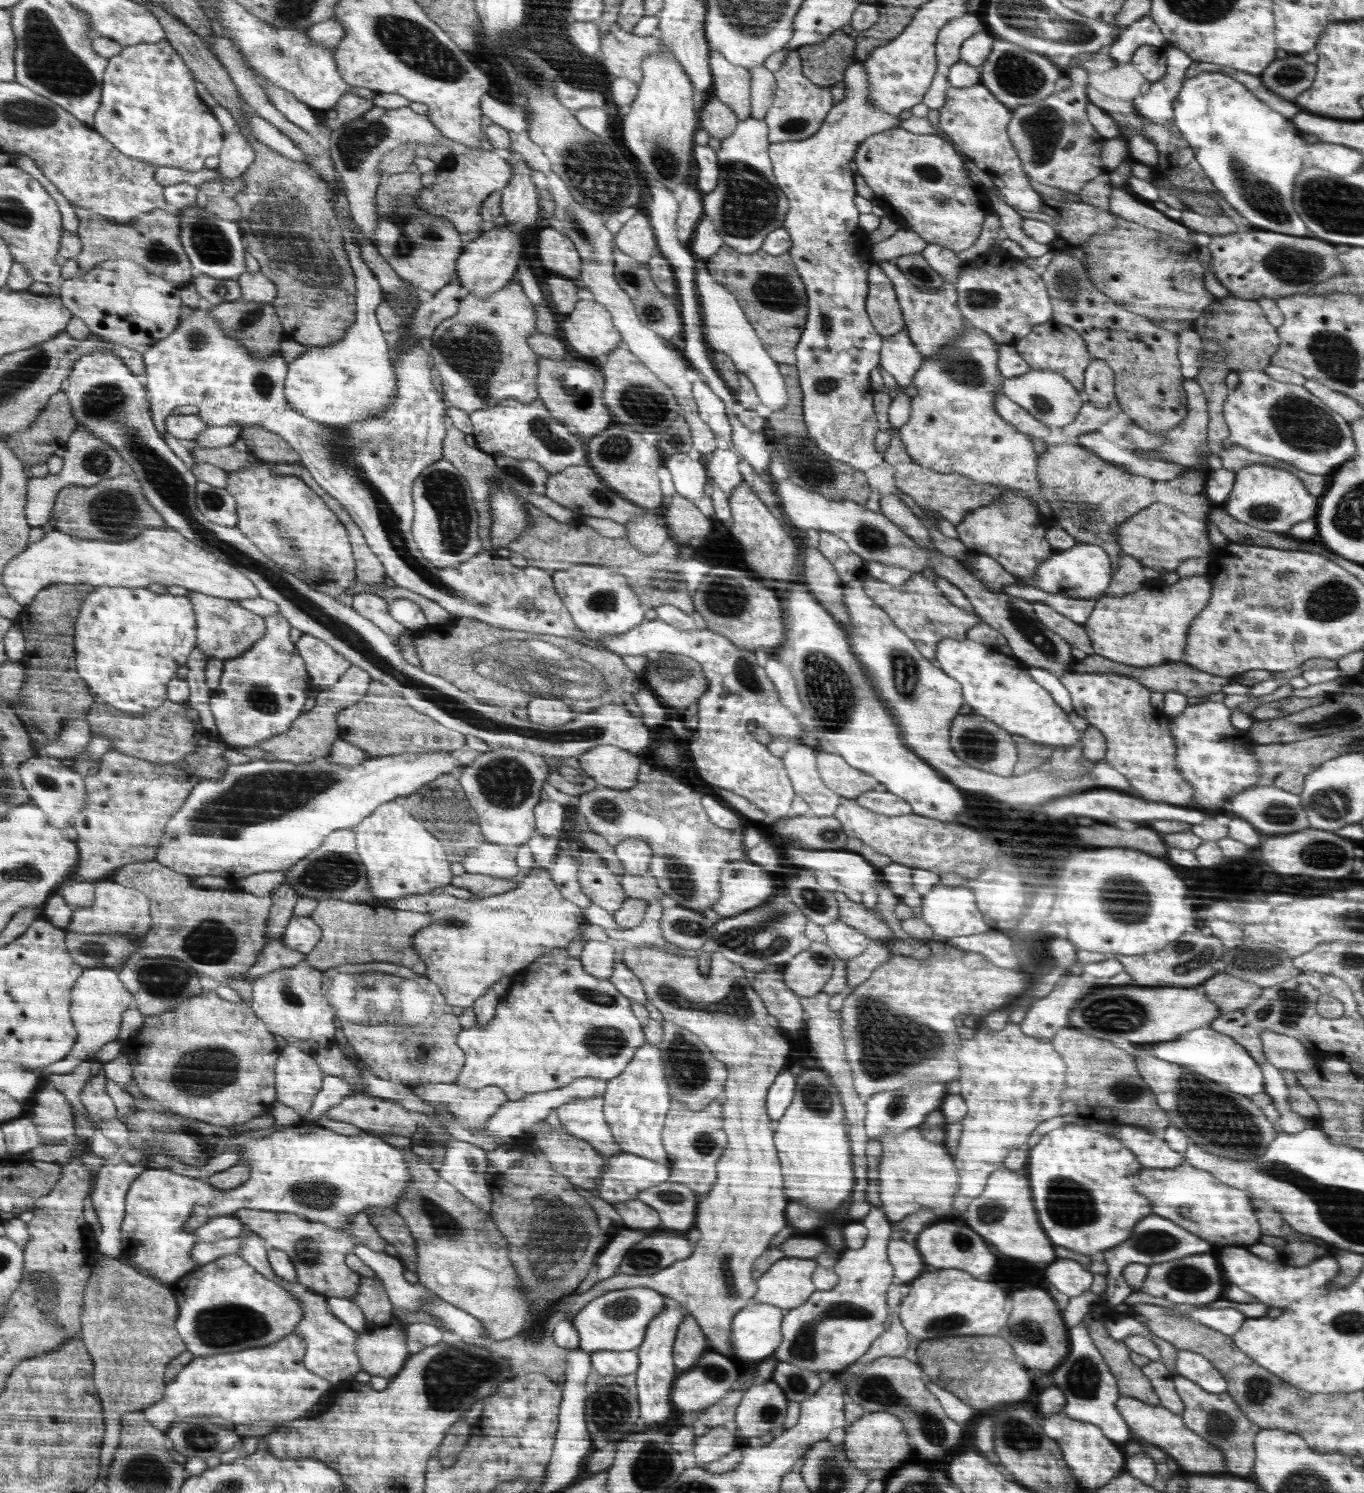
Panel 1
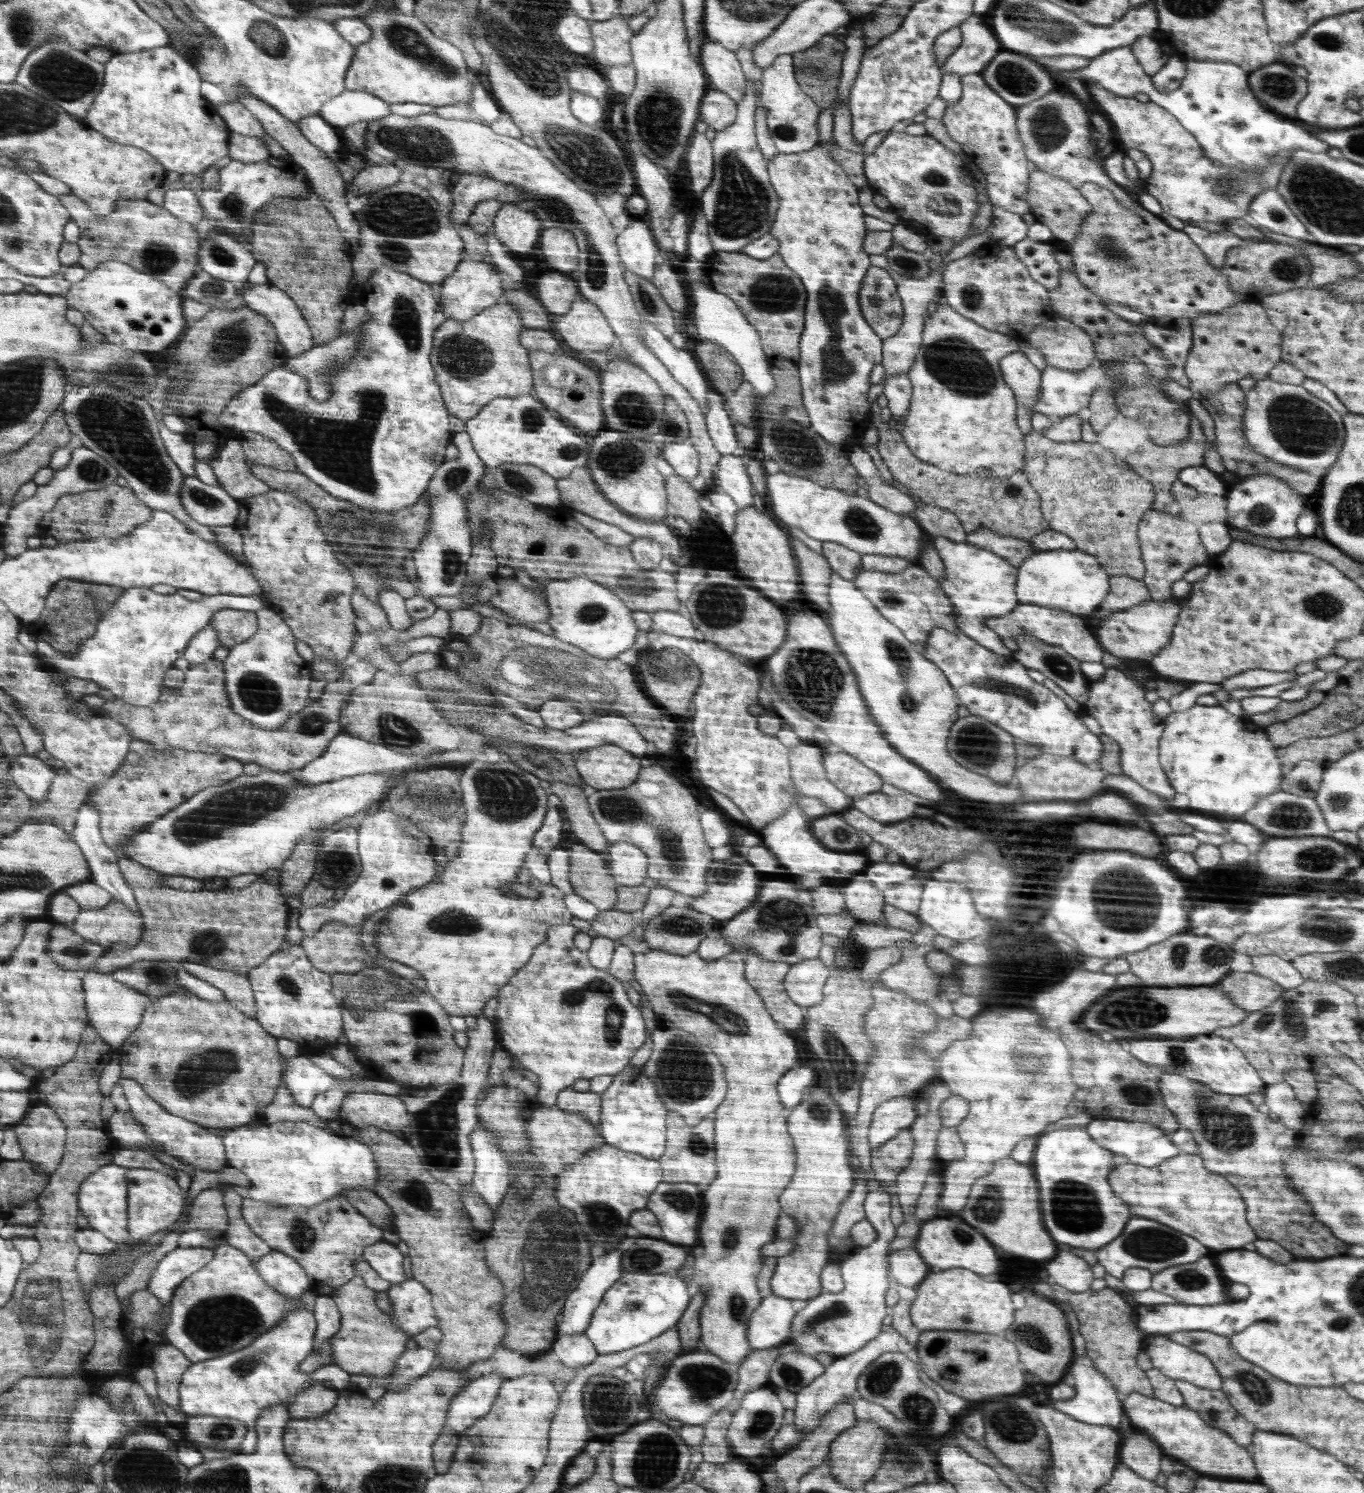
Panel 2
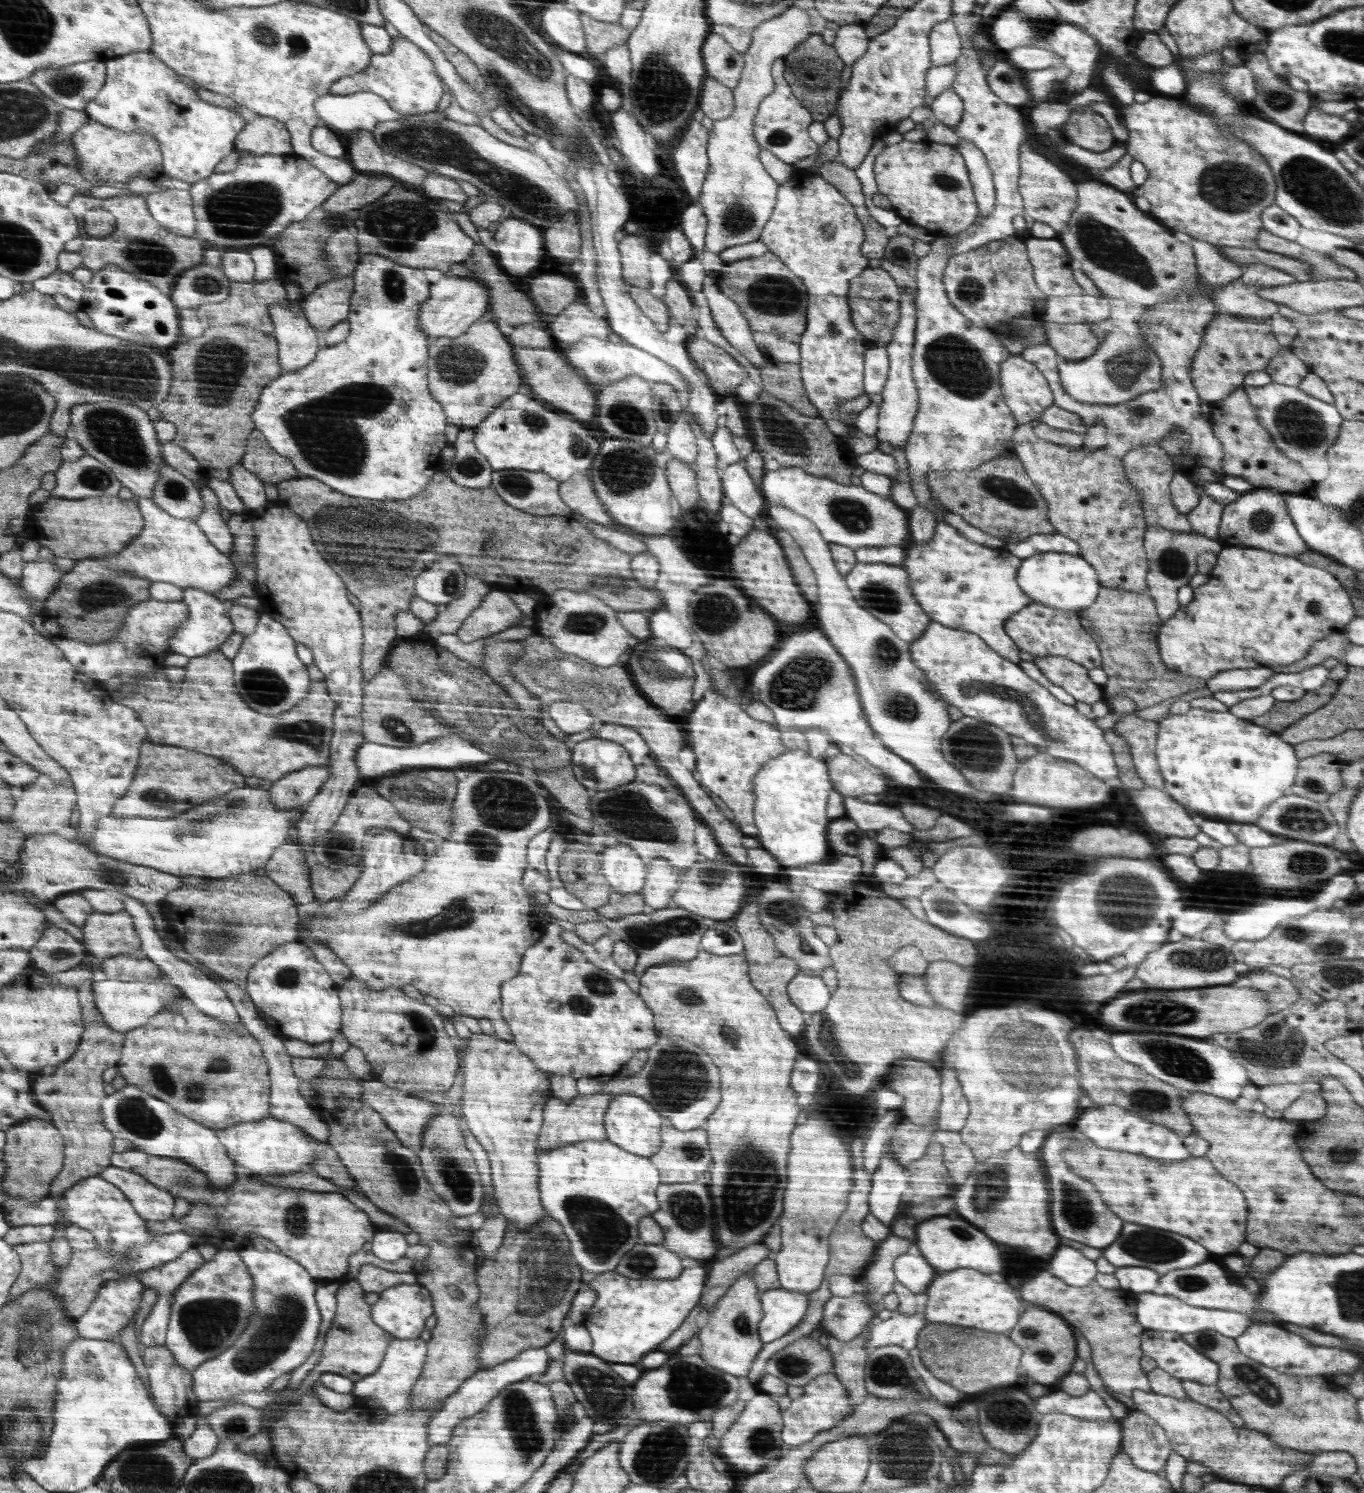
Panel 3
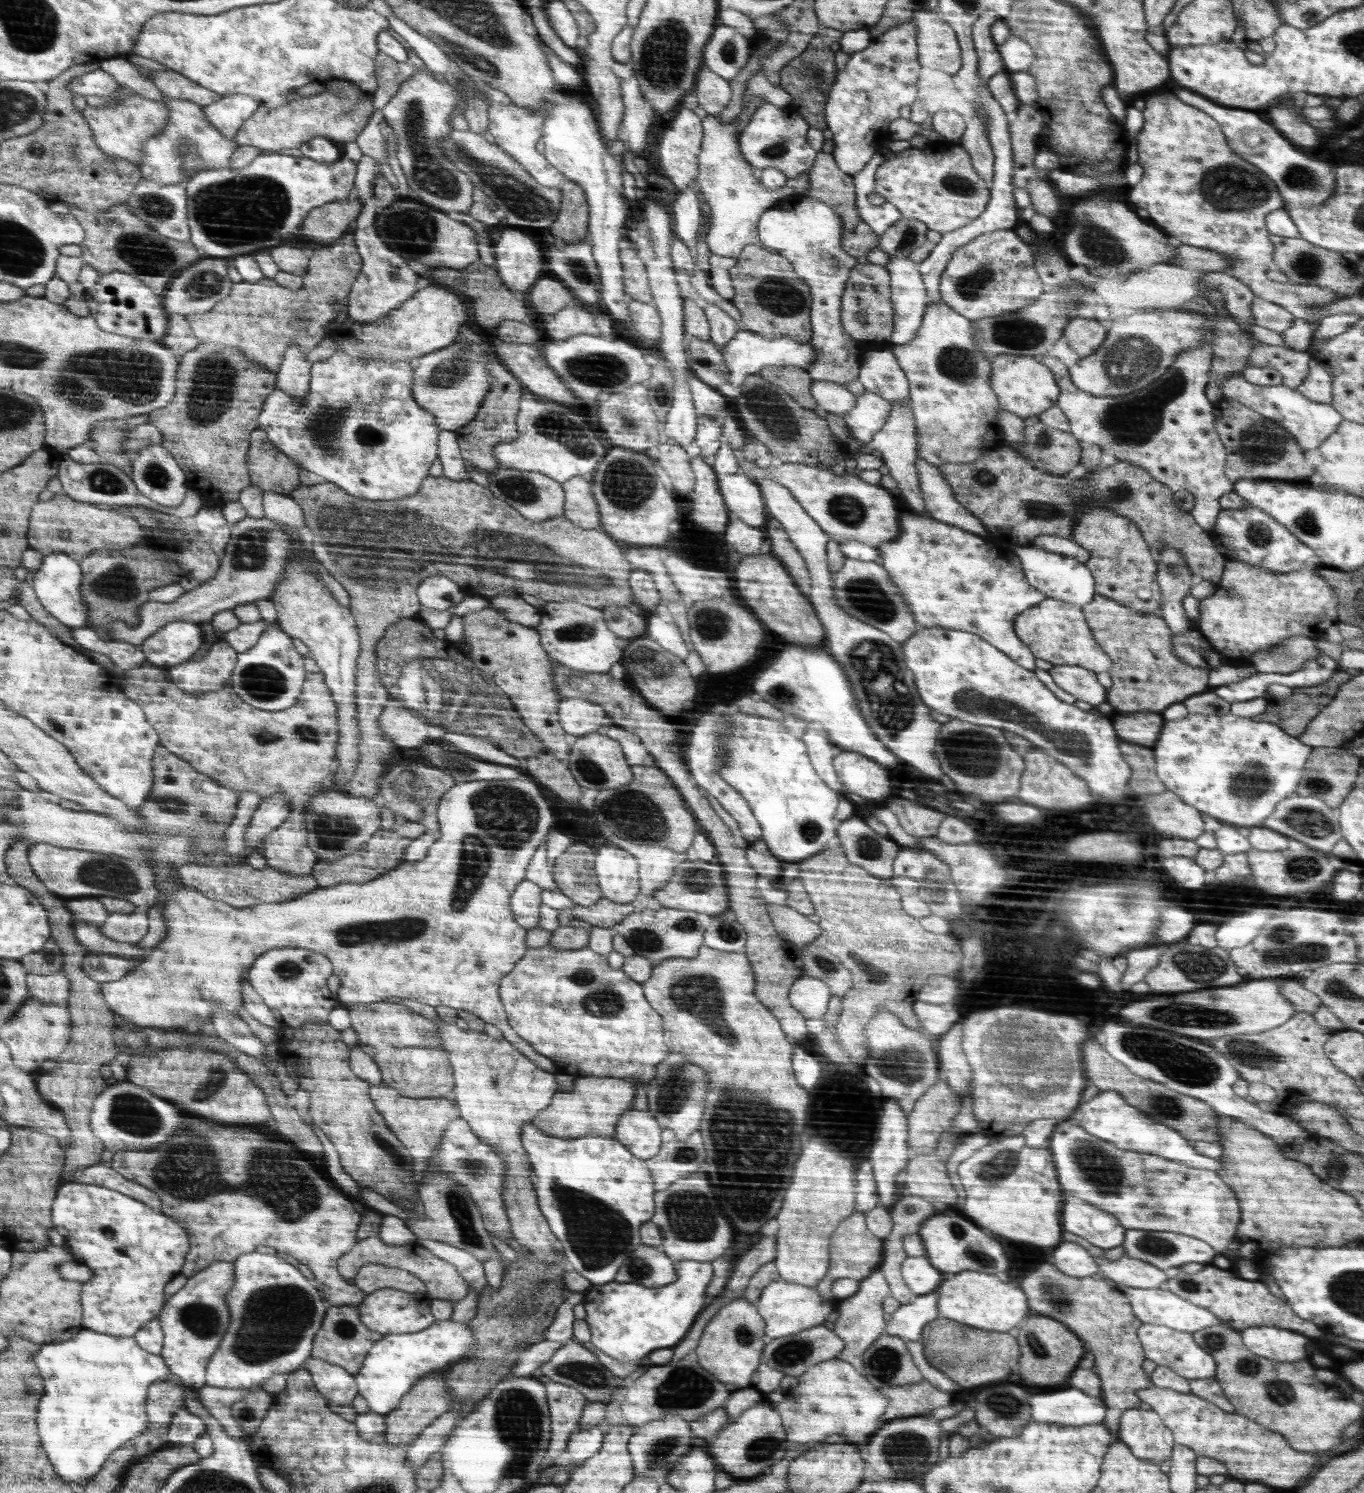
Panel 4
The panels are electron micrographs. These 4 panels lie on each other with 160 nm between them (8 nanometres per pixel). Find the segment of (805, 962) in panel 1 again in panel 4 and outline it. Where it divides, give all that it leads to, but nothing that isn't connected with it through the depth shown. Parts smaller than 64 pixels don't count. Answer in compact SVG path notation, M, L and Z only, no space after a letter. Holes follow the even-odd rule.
M804 974L790 990L791 1004L809 1019L822 1019L831 997L830 986L819 978Z

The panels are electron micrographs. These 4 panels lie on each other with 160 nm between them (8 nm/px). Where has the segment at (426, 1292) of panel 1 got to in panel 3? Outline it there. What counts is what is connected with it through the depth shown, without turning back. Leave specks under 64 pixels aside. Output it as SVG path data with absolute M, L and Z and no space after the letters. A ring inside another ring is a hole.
M388 1229L376 1230L375 1236L367 1246L372 1255L386 1262L396 1262L405 1257L410 1248L406 1235Z

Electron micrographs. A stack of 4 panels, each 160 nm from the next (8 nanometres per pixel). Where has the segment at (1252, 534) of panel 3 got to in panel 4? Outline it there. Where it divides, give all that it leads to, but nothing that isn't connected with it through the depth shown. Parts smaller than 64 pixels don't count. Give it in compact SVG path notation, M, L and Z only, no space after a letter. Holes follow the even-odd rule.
M1246 505L1238 510L1224 510L1219 512L1214 528L1210 531L1214 548L1225 558L1238 559L1257 567L1276 571L1277 573L1289 573L1296 571L1314 571L1314 568L1322 566L1323 562L1318 558L1313 548L1302 544L1296 536L1284 528L1273 516L1264 511Z

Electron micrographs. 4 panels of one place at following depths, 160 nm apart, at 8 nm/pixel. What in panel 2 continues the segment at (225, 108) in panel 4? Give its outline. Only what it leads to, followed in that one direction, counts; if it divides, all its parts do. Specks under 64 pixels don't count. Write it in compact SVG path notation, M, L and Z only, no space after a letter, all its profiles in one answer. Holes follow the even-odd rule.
M170 45L112 55L107 62L105 85L85 121L118 144L135 146L151 153L168 171L198 176L212 162L226 156L230 136L225 120L216 114L217 108L212 104L208 106L208 100L202 98L200 82L202 78L195 66ZM180 188L169 190L161 207L167 209L176 218L192 224L198 224L203 218L203 207L196 202L197 190Z

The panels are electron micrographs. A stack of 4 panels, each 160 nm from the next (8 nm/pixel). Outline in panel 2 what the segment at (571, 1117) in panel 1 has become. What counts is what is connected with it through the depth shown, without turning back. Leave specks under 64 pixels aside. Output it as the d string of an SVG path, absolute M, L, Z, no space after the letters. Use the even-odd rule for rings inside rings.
M566 1087L557 1093L557 1107L566 1112L577 1112L587 1116L587 1120L598 1127L601 1123L602 1096L595 1092L579 1092L571 1087Z

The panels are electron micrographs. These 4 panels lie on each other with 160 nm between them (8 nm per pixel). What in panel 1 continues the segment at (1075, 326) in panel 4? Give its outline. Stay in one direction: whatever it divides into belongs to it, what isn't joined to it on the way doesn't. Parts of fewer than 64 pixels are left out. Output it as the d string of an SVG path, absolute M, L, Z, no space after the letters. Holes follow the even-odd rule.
M1053 318L1037 326L1027 338L1018 340L1014 347L1031 368L1059 372L1075 389L1083 392L1084 373L1092 357L1086 343L1068 326L1057 323Z

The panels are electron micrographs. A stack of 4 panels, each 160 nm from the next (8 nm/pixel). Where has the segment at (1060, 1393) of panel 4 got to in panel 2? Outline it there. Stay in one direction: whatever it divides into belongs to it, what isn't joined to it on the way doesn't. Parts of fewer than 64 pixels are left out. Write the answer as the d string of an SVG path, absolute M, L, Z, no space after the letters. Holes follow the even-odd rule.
M1086 1352L1082 1355L1082 1358L1073 1360L1067 1374L1072 1380L1073 1386L1075 1386L1076 1394L1070 1400L1055 1401L1055 1409L1080 1422L1118 1428L1120 1416L1123 1414L1122 1397L1106 1376L1094 1368L1090 1355Z

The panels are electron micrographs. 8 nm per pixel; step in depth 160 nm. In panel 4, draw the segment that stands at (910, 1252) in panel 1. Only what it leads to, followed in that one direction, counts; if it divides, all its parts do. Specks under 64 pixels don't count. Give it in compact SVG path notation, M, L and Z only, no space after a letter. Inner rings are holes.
M908 1256L902 1262L901 1275L914 1298L937 1291L943 1281L942 1272L934 1268L925 1256Z

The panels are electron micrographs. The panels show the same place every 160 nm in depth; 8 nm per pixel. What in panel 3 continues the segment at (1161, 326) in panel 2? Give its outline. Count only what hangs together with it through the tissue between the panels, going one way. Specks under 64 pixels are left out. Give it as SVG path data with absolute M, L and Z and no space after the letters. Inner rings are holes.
M1192 239L1193 251L1196 257L1196 280L1198 287L1196 291L1180 291L1176 300L1166 305L1156 306L1152 310L1145 310L1138 319L1138 329L1146 337L1150 348L1159 356L1161 368L1161 386L1158 390L1144 392L1141 396L1119 404L1086 404L1072 399L1060 384L1058 376L1058 365L1061 361L1059 354L1050 345L1032 345L1024 349L1019 355L1036 365L1036 368L1046 377L1049 387L1053 392L1053 402L1055 406L1075 412L1083 423L1090 428L1094 423L1102 423L1110 435L1121 436L1133 448L1159 446L1159 442L1167 437L1172 431L1182 431L1189 436L1189 443L1183 448L1180 460L1170 458L1173 468L1185 474L1196 486L1199 492L1199 503L1187 513L1191 527L1196 533L1203 534L1211 540L1218 538L1218 529L1221 521L1221 514L1224 505L1216 502L1203 490L1206 483L1220 483L1225 475L1222 468L1224 451L1219 438L1214 436L1211 429L1210 420L1202 416L1201 399L1194 388L1190 370L1192 359L1202 346L1204 332L1208 324L1212 322L1212 317L1218 313L1212 301L1212 294L1230 283L1240 280L1243 268L1228 260L1228 257L1221 253L1221 250L1212 243ZM1190 301L1190 302L1188 302ZM1176 312L1176 314L1174 313ZM1158 316L1164 316L1164 322L1158 322ZM1174 316L1178 322L1174 322ZM1169 318L1169 320L1168 320Z

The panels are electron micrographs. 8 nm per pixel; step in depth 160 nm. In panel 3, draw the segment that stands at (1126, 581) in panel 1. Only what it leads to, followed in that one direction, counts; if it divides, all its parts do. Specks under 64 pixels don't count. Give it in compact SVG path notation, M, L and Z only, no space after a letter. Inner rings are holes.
M1101 587L1096 600L1088 608L1078 613L1084 630L1096 641L1101 652L1101 668L1105 670L1108 677L1107 683L1102 687L1106 700L1116 695L1124 695L1135 702L1137 710L1142 710L1164 702L1168 698L1178 698L1180 694L1194 692L1194 690L1200 690L1206 686L1206 679L1184 676L1179 672L1174 672L1162 662L1157 638L1159 626L1163 620L1158 616L1153 598L1147 590L1132 592Z

